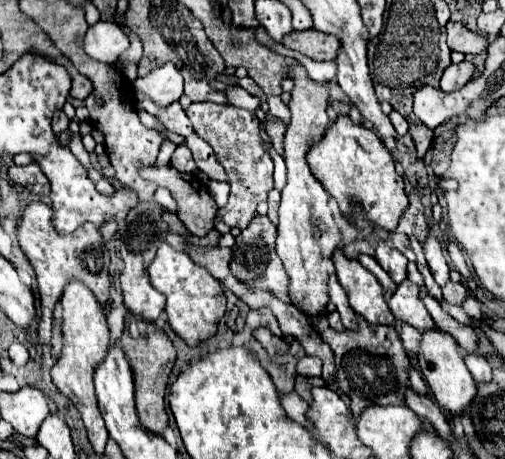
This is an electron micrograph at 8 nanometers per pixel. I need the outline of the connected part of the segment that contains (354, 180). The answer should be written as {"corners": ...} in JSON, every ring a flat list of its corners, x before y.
{"corners":[[338,116,334,124,326,126,322,138,310,146,306,160,326,192,338,200,346,218,350,216,350,202,356,200,362,204,366,220,384,230,396,230,398,220,408,206,404,178,398,176,392,152,374,134,374,130,352,122,350,116]]}

